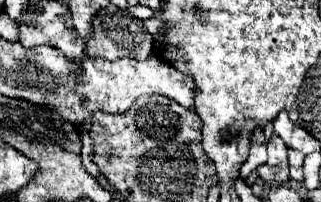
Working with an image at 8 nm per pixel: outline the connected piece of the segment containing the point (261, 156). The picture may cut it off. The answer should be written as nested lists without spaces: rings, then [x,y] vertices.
[[[261,128],[253,130],[251,142],[253,142],[251,152],[249,152],[247,160],[243,162],[243,166],[241,166],[241,170],[239,170],[239,176],[241,176],[241,178],[247,178],[253,170],[257,170],[261,164],[267,162],[267,138],[263,136],[263,130],[261,130]]]

